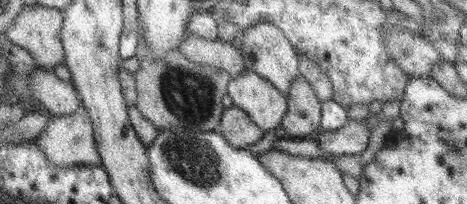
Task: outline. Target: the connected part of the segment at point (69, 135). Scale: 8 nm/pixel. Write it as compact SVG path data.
M82 107L78 113L51 116L48 125L44 127L44 131L34 141L44 150L44 154L46 154L49 161L57 167L72 167L74 165L101 166L102 164L98 142L95 140L95 125L92 124L90 114L85 107Z

